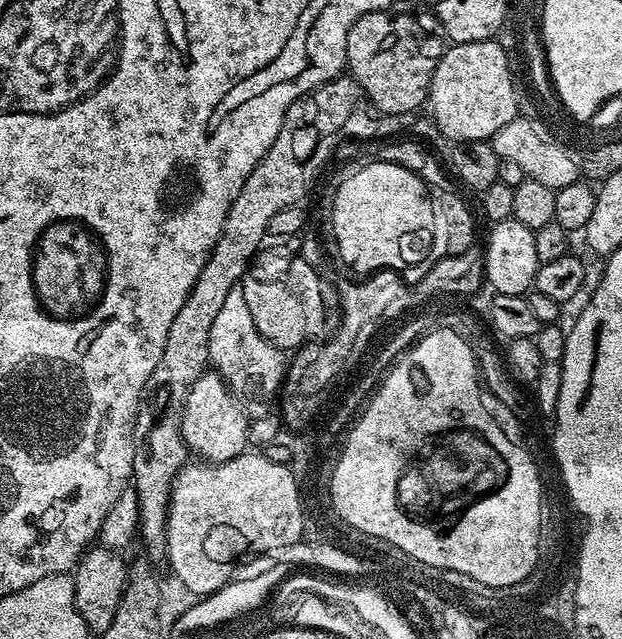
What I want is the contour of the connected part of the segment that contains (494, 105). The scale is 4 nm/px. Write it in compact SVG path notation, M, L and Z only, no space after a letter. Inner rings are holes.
M495 39L479 40L478 42L466 42L465 44L452 44L445 50L436 61L436 69L432 75L432 87L428 89L428 100L430 101L430 108L432 104L431 119L436 125L436 129L440 131L443 136L449 136L452 140L486 140L491 141L494 134L498 134L498 130L502 130L502 126L506 126L506 122L514 120L518 115L516 109L516 88L512 85L512 68L508 65L508 56L504 53L504 48L500 44L496 44Z

